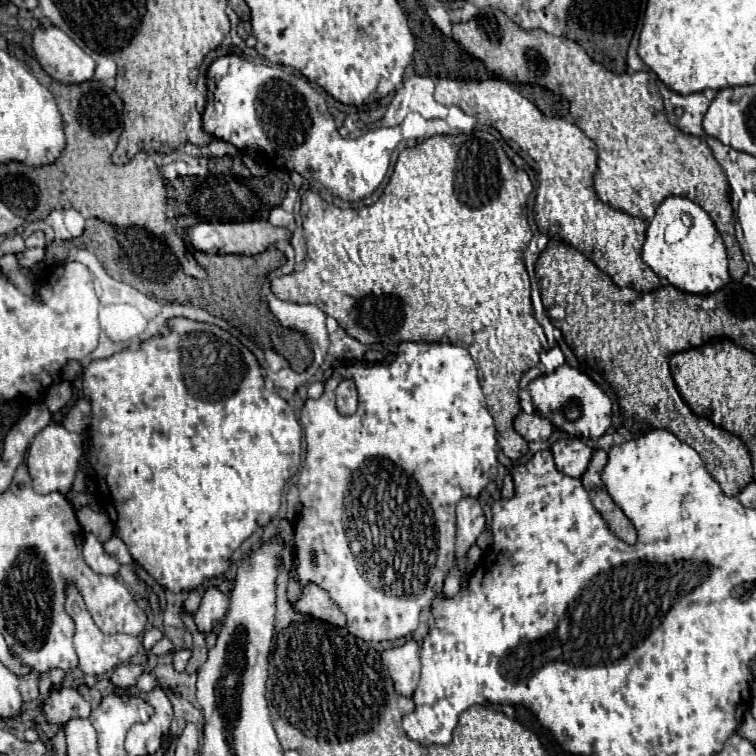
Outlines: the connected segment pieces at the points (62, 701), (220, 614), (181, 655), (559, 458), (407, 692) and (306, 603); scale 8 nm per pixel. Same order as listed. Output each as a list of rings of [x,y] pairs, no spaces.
[[[61,690],[61,692],[53,692],[45,700],[43,712],[49,722],[65,724],[69,718],[75,718],[75,716],[87,718],[91,712],[91,706],[77,690]]]
[[[217,588],[207,590],[201,600],[201,608],[193,616],[199,632],[201,634],[213,632],[221,624],[221,620],[225,618],[227,608],[229,608],[229,598],[225,594],[221,594]]]
[[[181,648],[181,650],[173,652],[173,668],[177,672],[183,672],[185,666],[187,666],[187,662],[189,662],[189,658],[191,658],[191,650],[189,648]]]
[[[567,436],[567,438],[559,438],[551,444],[551,454],[553,454],[555,466],[559,472],[563,472],[571,478],[579,478],[585,472],[593,450],[579,438]]]
[[[407,640],[403,646],[389,648],[381,654],[383,664],[387,666],[395,690],[403,696],[411,696],[419,682],[419,646],[415,640]]]
[[[315,584],[305,586],[303,598],[295,604],[295,610],[301,614],[311,614],[313,618],[325,620],[325,622],[335,624],[335,626],[347,624],[347,618],[341,612],[341,608],[331,600],[331,596],[323,588],[319,588]]]

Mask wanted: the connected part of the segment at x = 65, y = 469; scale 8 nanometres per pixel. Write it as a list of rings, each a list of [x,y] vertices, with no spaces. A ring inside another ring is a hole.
[[[49,424],[45,426],[31,442],[27,452],[27,468],[29,476],[33,480],[33,488],[41,494],[49,492],[61,492],[67,494],[71,490],[75,472],[77,472],[77,460],[83,454],[83,436],[65,430],[61,424]]]

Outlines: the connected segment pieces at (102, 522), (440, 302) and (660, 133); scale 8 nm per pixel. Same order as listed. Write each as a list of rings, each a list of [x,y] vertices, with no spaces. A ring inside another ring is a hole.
[[[89,506],[77,510],[77,520],[83,526],[83,530],[93,532],[99,542],[107,542],[115,532],[115,526],[113,526],[111,518],[105,512],[91,510]]]
[[[473,130],[469,134],[433,136],[433,138],[421,142],[413,148],[405,148],[399,154],[393,176],[391,176],[385,192],[369,208],[341,210],[333,204],[327,204],[317,192],[307,190],[303,194],[303,200],[301,200],[303,232],[305,232],[305,244],[307,244],[305,270],[301,274],[287,274],[287,276],[273,278],[271,290],[279,300],[287,300],[287,302],[295,302],[295,304],[313,304],[313,306],[321,308],[327,316],[333,316],[349,336],[353,336],[355,340],[359,340],[363,344],[373,344],[373,342],[399,344],[399,342],[409,340],[409,342],[441,342],[441,344],[449,342],[449,344],[465,348],[471,354],[471,358],[477,366],[479,382],[481,382],[481,388],[483,388],[483,394],[485,394],[485,404],[487,404],[489,414],[495,420],[499,448],[503,450],[503,454],[507,458],[517,460],[517,458],[527,454],[525,438],[519,436],[513,428],[513,418],[521,412],[519,396],[517,396],[519,380],[521,380],[525,370],[539,364],[539,354],[541,354],[543,344],[545,344],[545,332],[533,316],[531,286],[529,286],[529,276],[527,276],[525,262],[523,262],[523,250],[527,248],[527,244],[531,240],[531,228],[529,228],[529,222],[527,222],[527,198],[532,190],[533,185],[528,175],[507,158],[501,144],[489,132]]]
[[[483,8],[469,22],[453,24],[453,40],[465,52],[479,58],[499,78],[507,82],[519,82],[519,84],[537,84],[569,100],[571,116],[575,124],[583,130],[587,138],[591,138],[597,144],[599,160],[597,160],[597,174],[595,174],[595,192],[605,204],[613,206],[615,210],[627,212],[635,218],[651,220],[657,206],[667,196],[685,196],[693,200],[711,216],[711,220],[715,222],[725,242],[731,278],[733,280],[743,278],[743,274],[747,272],[747,264],[743,260],[739,242],[735,238],[735,220],[733,220],[733,210],[729,202],[727,176],[723,168],[719,166],[719,162],[713,158],[713,152],[703,138],[685,134],[677,126],[669,124],[665,116],[665,108],[663,108],[663,98],[657,86],[649,82],[649,74],[645,72],[613,74],[605,70],[601,64],[593,62],[577,42],[567,40],[565,36],[559,38],[553,34],[547,34],[545,30],[523,30],[497,8]]]

